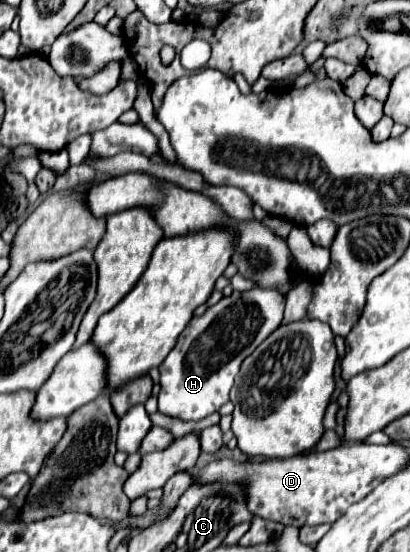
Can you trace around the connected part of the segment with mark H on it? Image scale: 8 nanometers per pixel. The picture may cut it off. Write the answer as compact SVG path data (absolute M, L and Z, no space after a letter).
M251 289L233 291L231 295L221 297L221 301L209 307L201 317L191 319L171 349L171 355L167 355L159 367L159 411L183 421L199 421L229 403L229 391L243 359L281 325L283 309L283 293Z

